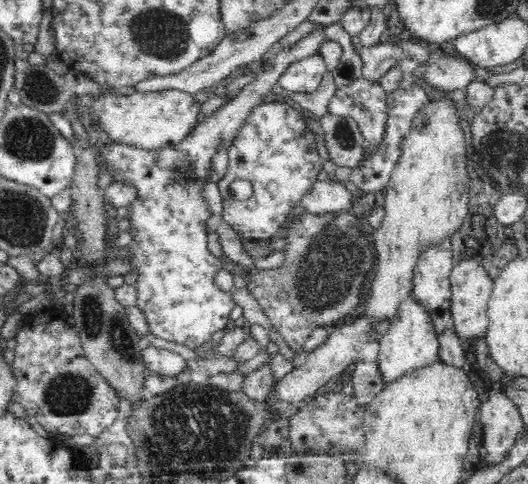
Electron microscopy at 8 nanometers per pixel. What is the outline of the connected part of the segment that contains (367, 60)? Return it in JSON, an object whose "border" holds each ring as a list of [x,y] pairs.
{"border":[[[352,35],[353,45],[363,59],[362,75],[379,82],[383,74],[397,64],[408,59],[408,55],[395,43],[376,43],[365,46],[360,43],[358,35]]]}

